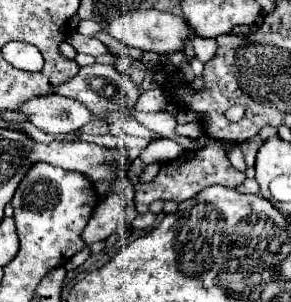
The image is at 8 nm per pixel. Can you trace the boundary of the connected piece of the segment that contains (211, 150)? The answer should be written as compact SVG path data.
M214 142L214 144L210 144L210 146L202 148L202 150L188 150L188 152L184 152L180 158L170 160L170 162L164 162L162 168L160 168L160 172L158 172L158 176L156 176L152 182L148 182L148 184L138 182L138 184L134 186L134 190L136 190L134 202L136 202L136 204L152 204L154 200L184 202L184 200L196 196L200 190L204 190L204 188L208 188L208 186L222 184L222 186L232 186L232 188L236 188L236 186L240 186L244 180L246 180L244 172L238 172L238 170L230 164L224 148L222 148L218 142Z

